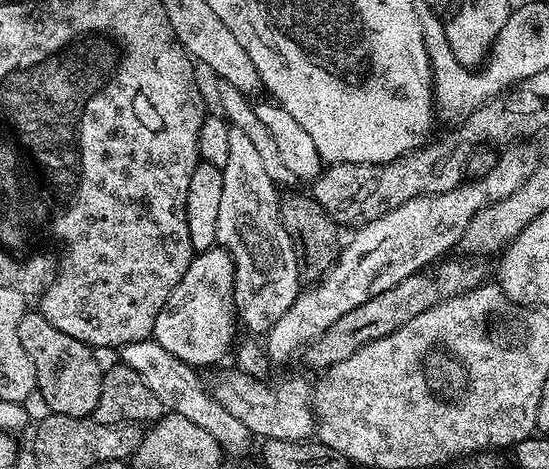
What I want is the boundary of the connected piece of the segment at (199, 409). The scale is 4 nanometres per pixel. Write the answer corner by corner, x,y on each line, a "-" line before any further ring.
153,338
145,341
135,341
133,344
120,347
120,361
131,368
145,380
157,400
161,401
166,411
185,416
193,424
205,428
217,439
224,451
234,450
241,444
241,432
239,426
243,425
241,420
230,415
224,406
214,398
210,389
205,388
200,374
194,367
179,360
171,352
162,348

